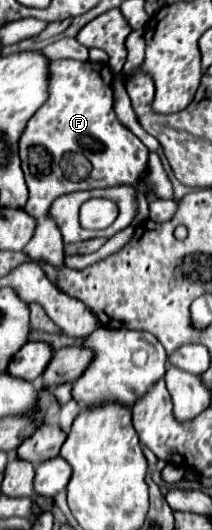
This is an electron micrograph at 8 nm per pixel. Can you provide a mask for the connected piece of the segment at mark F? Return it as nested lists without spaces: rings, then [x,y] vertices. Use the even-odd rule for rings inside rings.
[[[54,60],[50,64],[50,98],[46,104],[30,118],[26,124],[26,130],[20,138],[20,160],[22,170],[26,176],[26,184],[30,190],[30,198],[26,204],[26,214],[30,214],[34,220],[42,222],[48,218],[48,206],[64,194],[76,192],[76,190],[92,190],[92,188],[108,188],[108,186],[138,186],[138,182],[146,180],[148,170],[148,150],[126,130],[118,118],[114,118],[112,110],[112,80],[114,74],[106,64],[100,62],[78,62],[78,60]],[[82,154],[90,162],[90,170],[86,174],[78,174],[78,168],[66,166],[62,168],[64,156],[76,156]],[[76,170],[74,176],[68,172]]]

